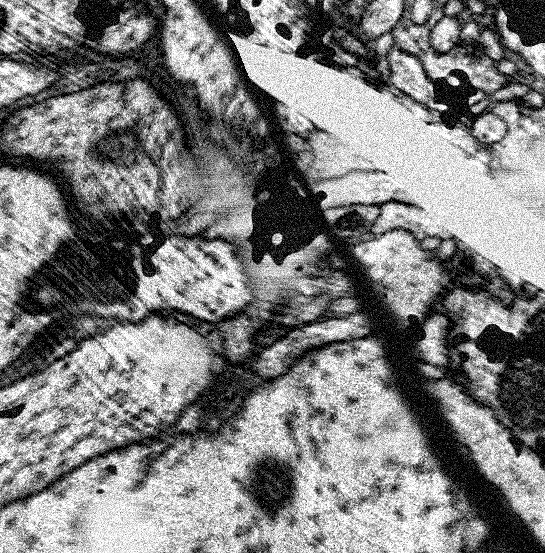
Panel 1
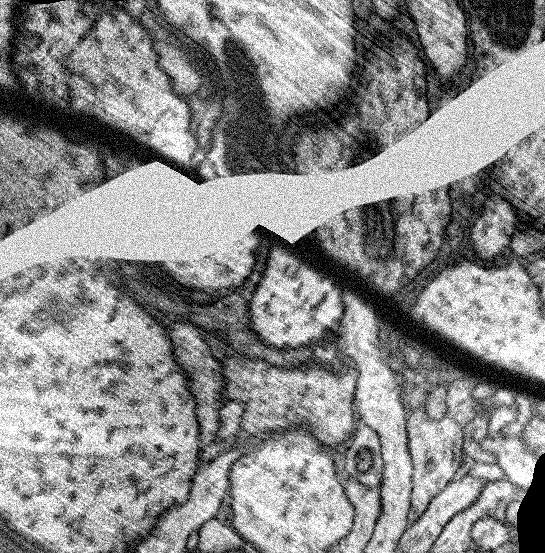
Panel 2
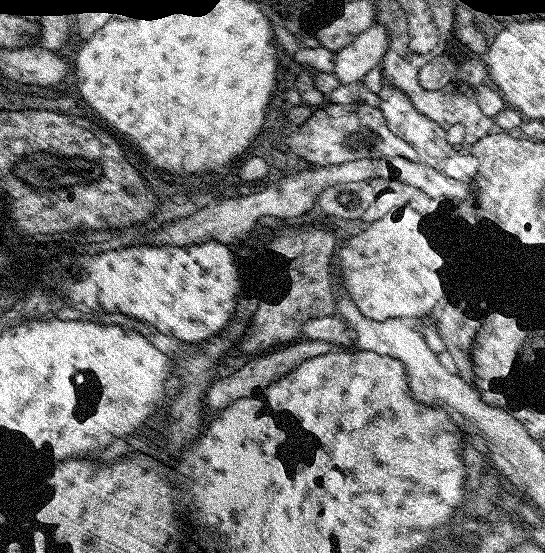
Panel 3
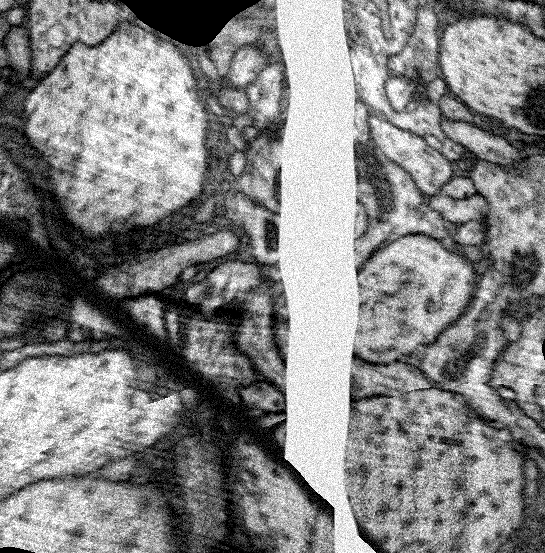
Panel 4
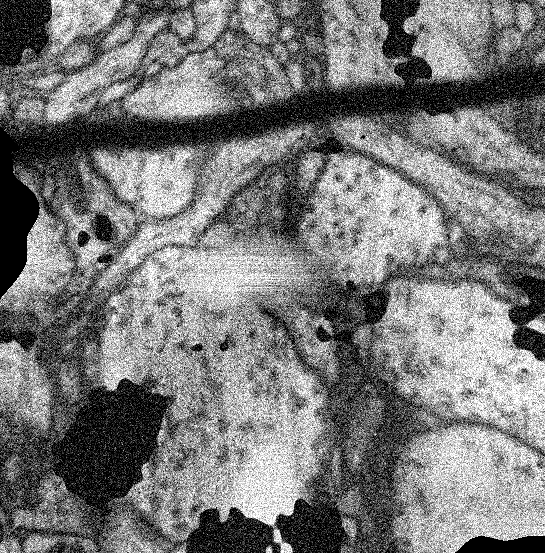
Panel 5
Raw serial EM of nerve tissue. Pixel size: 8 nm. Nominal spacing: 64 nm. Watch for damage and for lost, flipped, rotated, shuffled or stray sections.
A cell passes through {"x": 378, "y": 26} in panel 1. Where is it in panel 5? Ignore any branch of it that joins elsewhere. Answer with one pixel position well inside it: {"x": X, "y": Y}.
{"x": 258, "y": 19}

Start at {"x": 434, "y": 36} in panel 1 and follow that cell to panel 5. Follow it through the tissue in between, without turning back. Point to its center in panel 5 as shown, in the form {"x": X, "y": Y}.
{"x": 182, "y": 21}

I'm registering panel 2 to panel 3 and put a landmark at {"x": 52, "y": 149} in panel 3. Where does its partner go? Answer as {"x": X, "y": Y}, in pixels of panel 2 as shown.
{"x": 399, "y": 209}

